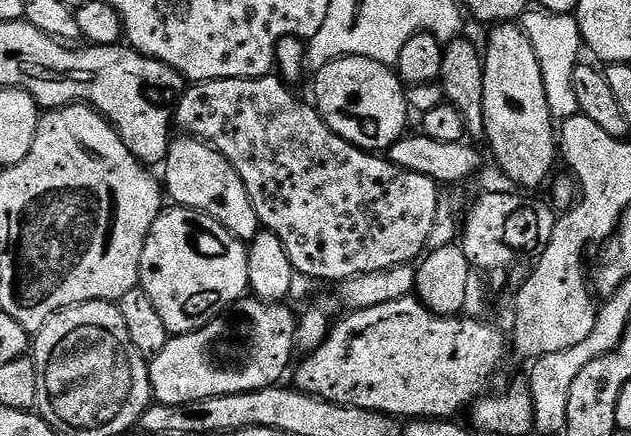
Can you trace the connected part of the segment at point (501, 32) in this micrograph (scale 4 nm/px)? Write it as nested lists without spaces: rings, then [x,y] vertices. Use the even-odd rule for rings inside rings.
[[[497,23],[492,26],[493,29],[489,33],[489,46],[483,49],[483,60],[485,63],[485,74],[483,75],[483,115],[485,116],[485,136],[484,140],[489,141],[489,145],[493,148],[493,157],[497,160],[497,165],[514,181],[517,185],[522,185],[522,190],[537,189],[545,180],[550,180],[549,172],[553,169],[553,164],[559,161],[559,141],[555,136],[555,122],[553,112],[549,110],[547,103],[547,91],[543,83],[543,71],[539,67],[539,59],[535,55],[535,47],[531,47],[531,43],[527,39],[525,30],[517,23]]]

